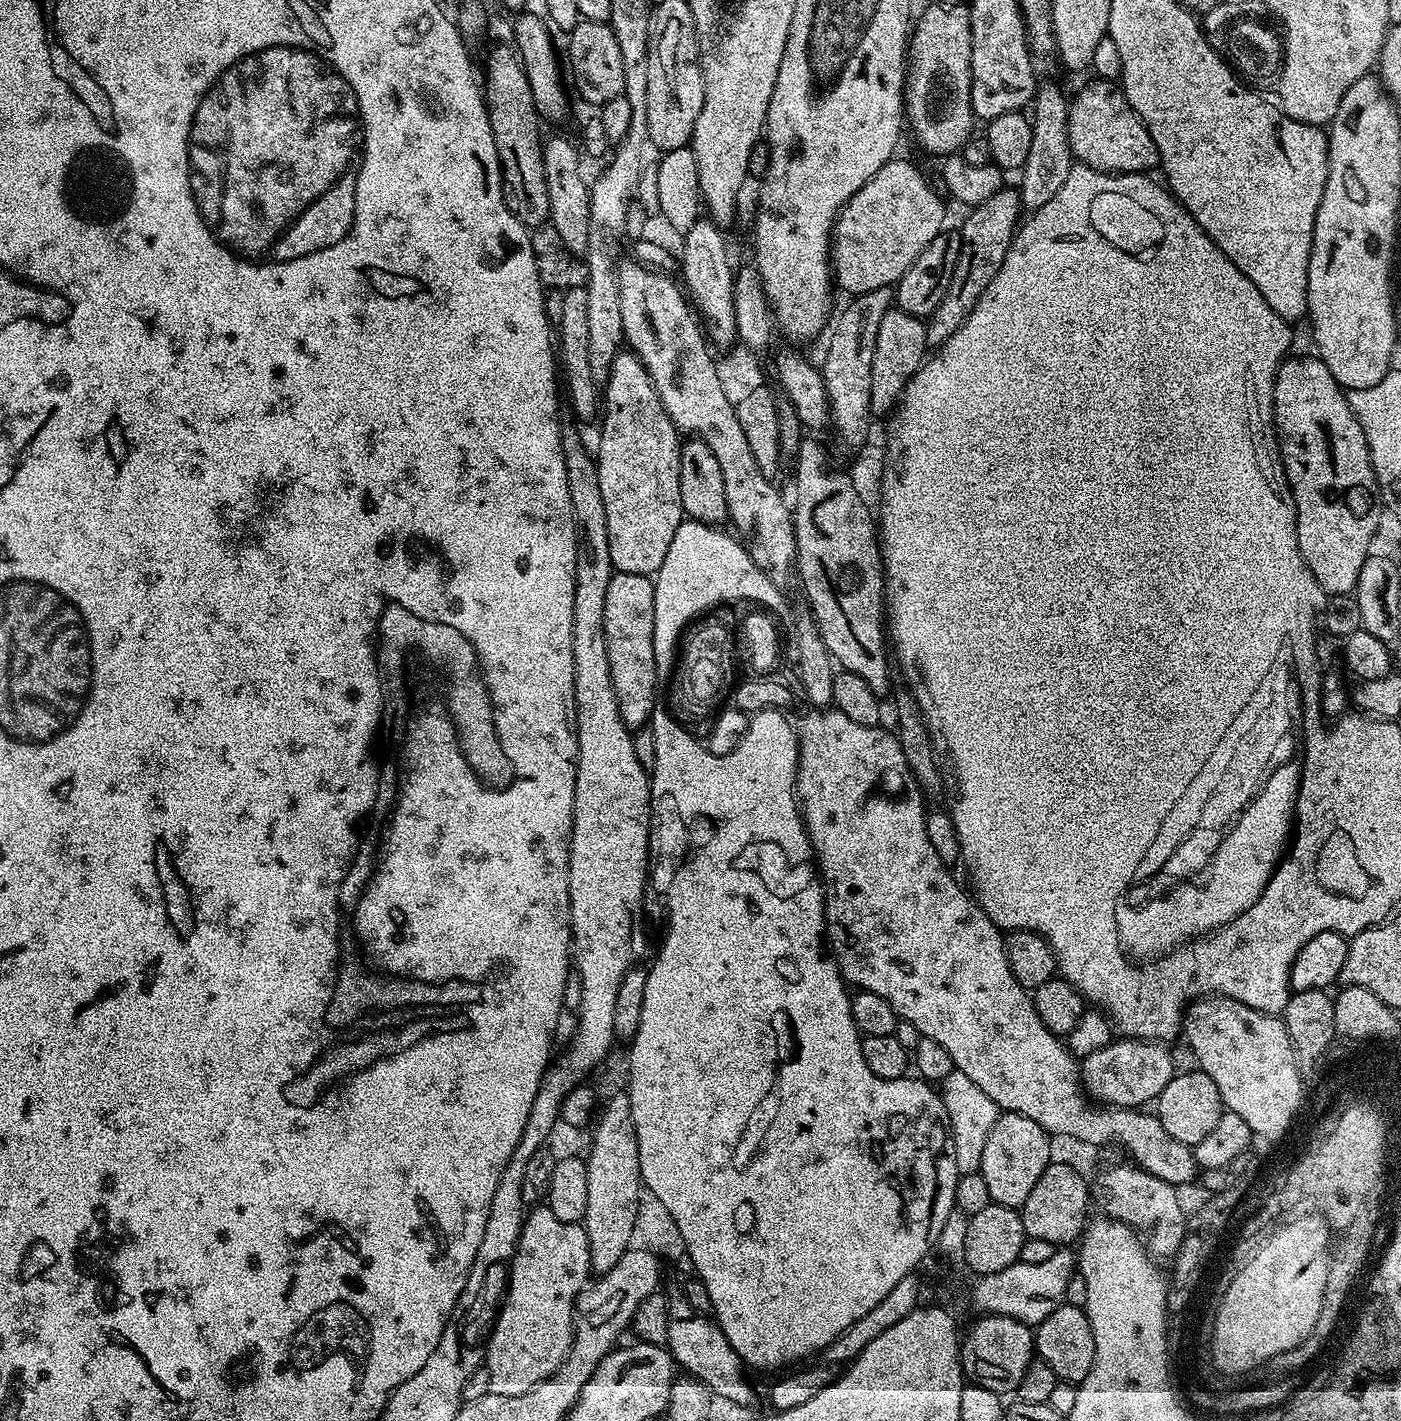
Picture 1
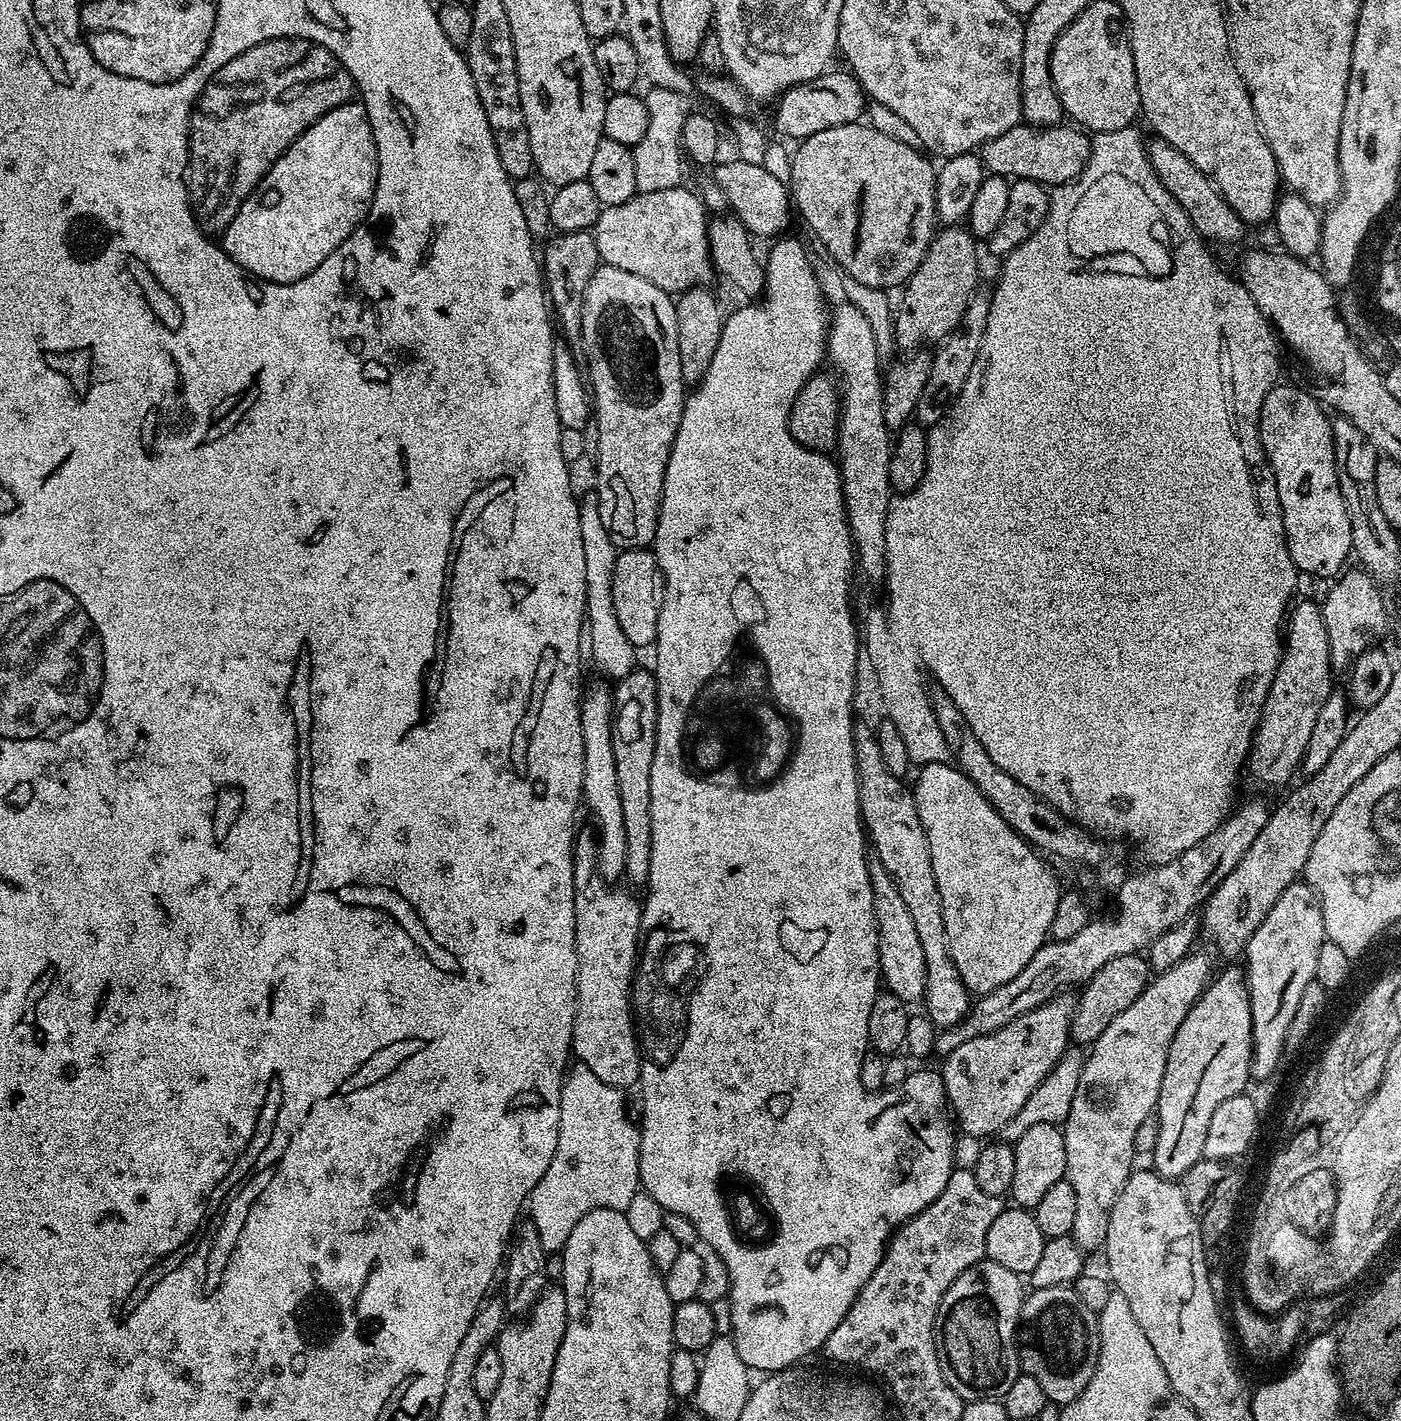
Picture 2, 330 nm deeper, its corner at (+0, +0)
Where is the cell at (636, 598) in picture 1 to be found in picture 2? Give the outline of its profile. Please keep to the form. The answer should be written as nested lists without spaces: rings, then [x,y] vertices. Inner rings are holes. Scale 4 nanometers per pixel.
[[[625,548],[617,555],[614,562],[612,597],[614,614],[617,615],[618,623],[626,633],[626,638],[630,638],[630,642],[638,650],[651,649],[658,634],[662,599],[662,577],[655,551],[648,548]]]

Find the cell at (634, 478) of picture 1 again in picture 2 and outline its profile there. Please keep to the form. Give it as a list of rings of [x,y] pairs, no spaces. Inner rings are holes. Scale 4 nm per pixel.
[[[601,263],[600,267],[594,270],[594,278],[590,278],[590,283],[586,285],[586,298],[582,302],[582,330],[579,343],[584,344],[584,356],[588,359],[586,376],[590,381],[590,396],[594,401],[594,423],[598,426],[598,454],[594,457],[594,464],[596,464],[594,491],[602,510],[602,522],[606,526],[606,534],[610,534],[610,542],[614,542],[617,549],[620,550],[648,548],[656,539],[656,523],[660,517],[660,500],[664,497],[664,471],[668,456],[674,446],[674,438],[678,434],[678,426],[686,399],[682,362],[678,362],[678,326],[676,325],[676,305],[673,297],[669,293],[663,292],[658,286],[654,286],[654,282],[646,282],[646,278],[638,278],[638,274],[629,274],[627,270],[618,270],[618,266]]]

